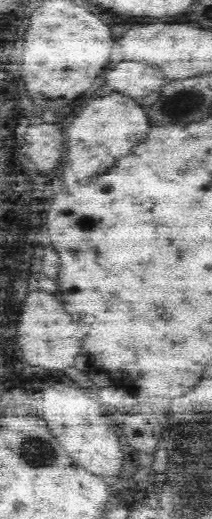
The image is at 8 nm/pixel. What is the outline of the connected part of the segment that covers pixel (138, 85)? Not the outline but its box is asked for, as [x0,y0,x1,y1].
[101,63,165,97]

